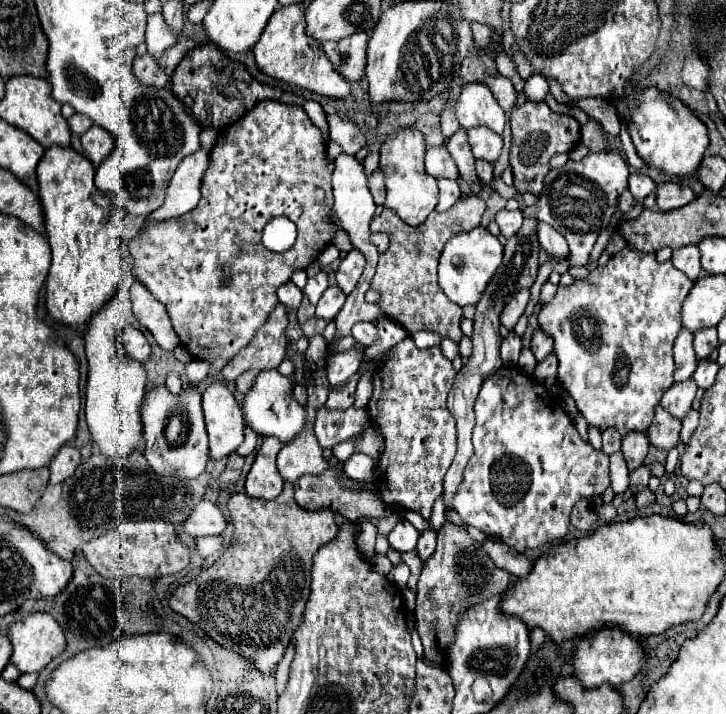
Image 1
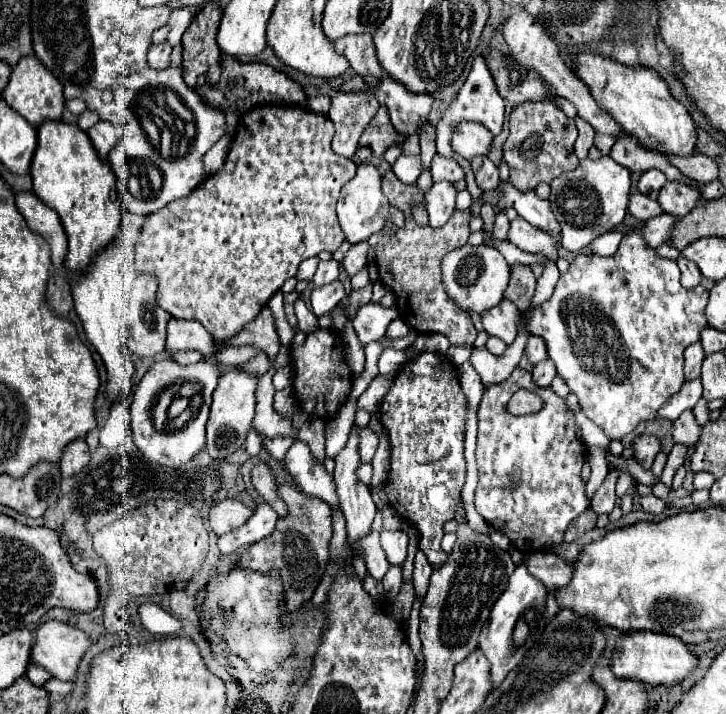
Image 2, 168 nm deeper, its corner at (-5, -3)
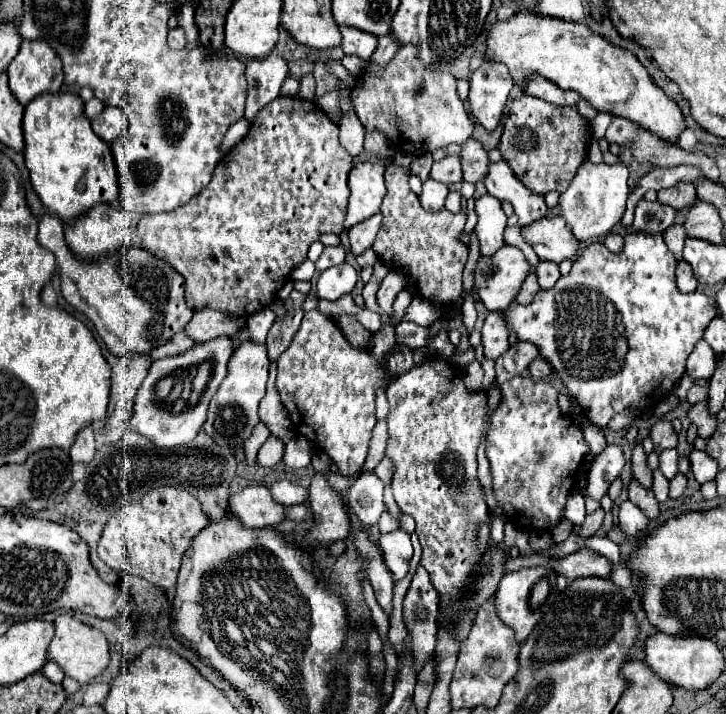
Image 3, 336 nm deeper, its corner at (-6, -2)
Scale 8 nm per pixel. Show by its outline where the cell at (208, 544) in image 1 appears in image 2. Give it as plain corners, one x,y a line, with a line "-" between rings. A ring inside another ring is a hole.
260,504
244,526
218,538
218,550
222,554
234,554
242,548
248,548
254,542
260,542
262,538
268,538
276,528
276,520
278,514
268,504

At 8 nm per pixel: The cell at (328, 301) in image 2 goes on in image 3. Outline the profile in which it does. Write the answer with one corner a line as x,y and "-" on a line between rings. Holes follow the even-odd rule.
341,263
341,265
321,273
321,277
317,281
317,297
335,301
335,299
351,293
355,283
357,283
357,271
349,263

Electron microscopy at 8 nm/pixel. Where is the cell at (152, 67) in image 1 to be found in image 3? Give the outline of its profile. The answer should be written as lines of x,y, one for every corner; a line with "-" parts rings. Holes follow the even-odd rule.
181,27
171,29
171,31
169,31
169,39
167,39
167,43
169,43
169,47
173,47
173,49
181,49
181,47
185,47
185,45
187,45
187,39
185,39
183,29
181,29

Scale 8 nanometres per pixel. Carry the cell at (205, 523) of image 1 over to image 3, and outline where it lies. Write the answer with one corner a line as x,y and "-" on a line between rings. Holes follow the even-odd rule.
263,483
241,489
229,497
229,511
247,527
267,527
281,523
289,505
281,505
273,499
271,489

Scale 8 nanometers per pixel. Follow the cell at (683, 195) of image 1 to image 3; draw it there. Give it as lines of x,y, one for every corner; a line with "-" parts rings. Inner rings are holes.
679,183
675,187
661,189
657,195
659,195
661,203
671,205
677,211
685,209
685,207
691,207
697,201
697,191
695,191
695,187
691,183

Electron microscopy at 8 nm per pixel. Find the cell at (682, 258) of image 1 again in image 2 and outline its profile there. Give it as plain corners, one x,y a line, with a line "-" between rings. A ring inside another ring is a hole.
682,254
678,256
676,262
678,262
680,272
682,272
682,284
684,284
686,288
694,288
694,286
698,286
698,284
700,284
700,278
702,278
700,268
698,268
692,260
682,258

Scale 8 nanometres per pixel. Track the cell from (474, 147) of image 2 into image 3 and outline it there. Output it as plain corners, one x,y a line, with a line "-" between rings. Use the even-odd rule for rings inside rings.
415,45
401,47
393,55
389,65
385,65
383,69
375,69
373,61
369,59
367,69
363,71
357,85
351,89
351,97
355,103
355,113
361,121
361,125
365,127
365,133
377,129
391,141
391,145
395,149
399,149
403,153
415,153
421,149
435,151
435,149
451,145
451,143
463,145
473,133
473,123
463,107
463,101
457,95
457,79
451,73
443,73
443,71
431,69
427,65
421,65

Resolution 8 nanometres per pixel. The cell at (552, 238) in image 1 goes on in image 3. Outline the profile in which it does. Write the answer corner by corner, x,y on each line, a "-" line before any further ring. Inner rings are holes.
507,161
489,163
489,173
485,175
487,193
497,197
499,201
509,201
515,207
515,215
519,217
519,225
529,225
535,219
545,217
547,205
545,199
531,193
511,171

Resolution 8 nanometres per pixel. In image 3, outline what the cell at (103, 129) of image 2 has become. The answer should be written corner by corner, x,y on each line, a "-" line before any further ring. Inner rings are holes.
107,105
105,111
101,113
101,117
91,121
95,135
99,135
105,143
113,143
117,137
121,137
121,133
125,133
127,129
127,117
123,109
117,109
113,105

